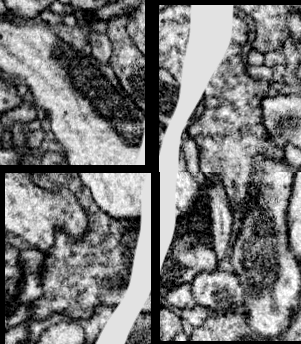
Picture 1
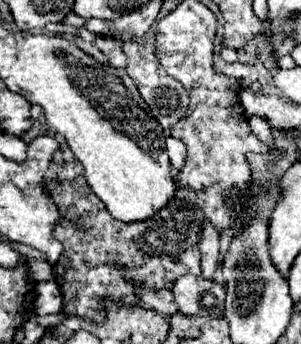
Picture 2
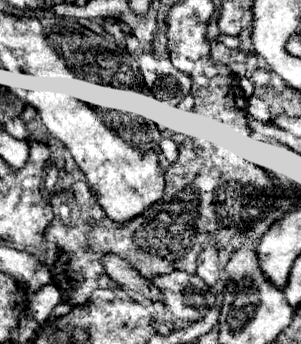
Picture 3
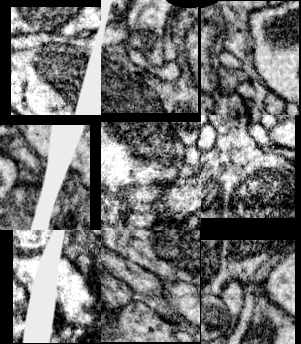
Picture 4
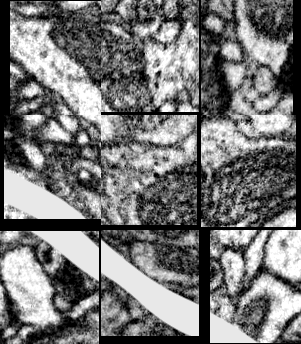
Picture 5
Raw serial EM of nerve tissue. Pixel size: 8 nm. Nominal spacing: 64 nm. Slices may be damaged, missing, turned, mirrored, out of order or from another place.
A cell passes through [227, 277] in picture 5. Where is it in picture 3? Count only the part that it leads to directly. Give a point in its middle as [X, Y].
[208, 267]

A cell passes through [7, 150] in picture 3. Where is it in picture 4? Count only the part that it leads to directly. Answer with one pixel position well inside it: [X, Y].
[1, 173]

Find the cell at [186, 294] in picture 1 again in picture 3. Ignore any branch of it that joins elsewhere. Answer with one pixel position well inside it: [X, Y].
[119, 271]

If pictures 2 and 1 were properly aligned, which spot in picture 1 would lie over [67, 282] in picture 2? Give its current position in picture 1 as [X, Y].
[55, 272]

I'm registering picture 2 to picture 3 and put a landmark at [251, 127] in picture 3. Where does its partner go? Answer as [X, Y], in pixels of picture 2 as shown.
[250, 141]

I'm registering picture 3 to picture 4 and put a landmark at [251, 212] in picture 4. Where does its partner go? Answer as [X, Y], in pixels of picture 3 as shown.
[233, 213]

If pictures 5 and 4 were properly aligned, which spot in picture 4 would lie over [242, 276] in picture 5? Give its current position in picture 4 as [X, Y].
[245, 317]

